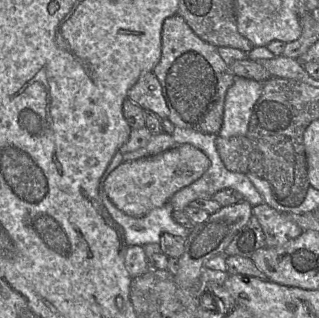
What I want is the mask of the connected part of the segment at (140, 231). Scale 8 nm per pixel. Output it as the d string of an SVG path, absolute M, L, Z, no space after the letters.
M99 183L98 189L103 205L122 227L127 246L160 243L160 237L164 233L188 237L191 228L183 227L174 221L172 218L174 209L169 201L161 207L152 209L142 217L132 217L120 211L112 203L104 188L101 188L101 183Z

